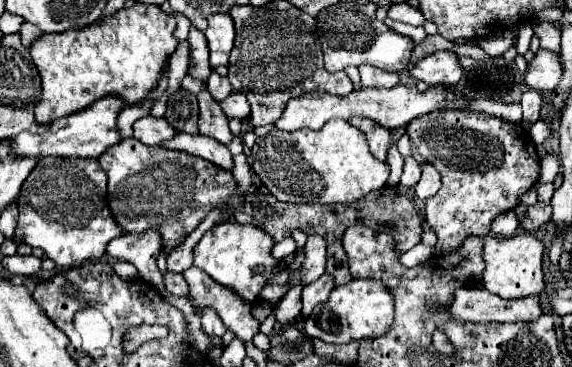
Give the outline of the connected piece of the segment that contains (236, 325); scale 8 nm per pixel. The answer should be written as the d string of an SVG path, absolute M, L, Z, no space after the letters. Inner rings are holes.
M189 267L183 271L183 277L189 283L189 301L195 307L213 307L227 329L243 341L251 341L251 337L259 333L261 321L253 317L249 301L231 293L231 289L223 289L223 285L215 285L215 281L211 281L199 267Z

